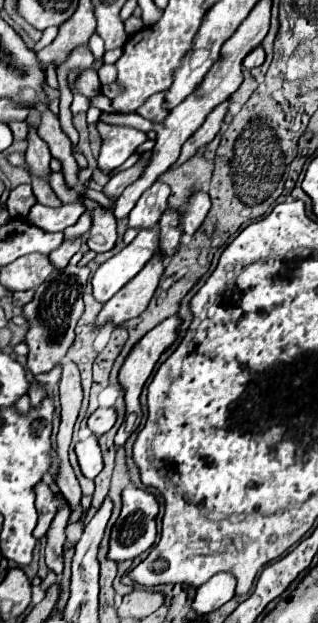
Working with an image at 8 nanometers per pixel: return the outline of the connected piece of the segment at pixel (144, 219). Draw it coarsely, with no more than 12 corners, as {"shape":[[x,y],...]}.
{"shape":[[155,183],[129,213],[127,229],[155,229],[169,187]]}

